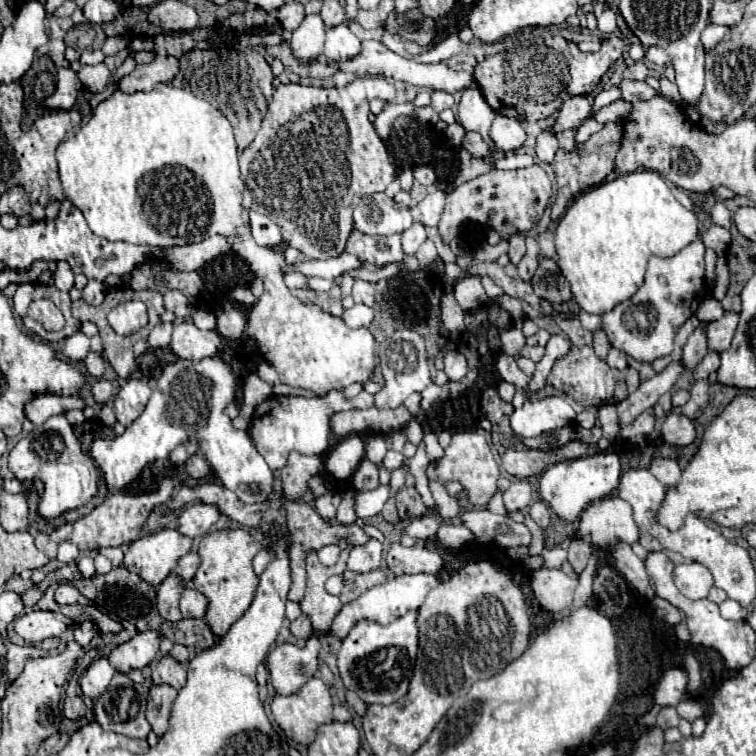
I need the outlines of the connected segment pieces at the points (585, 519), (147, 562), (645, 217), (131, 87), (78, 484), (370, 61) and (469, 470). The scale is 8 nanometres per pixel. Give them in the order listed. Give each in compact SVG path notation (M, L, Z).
M616 495L594 501L580 515L580 537L596 547L614 545L616 541L632 545L638 541L632 507Z
M162 529L134 541L124 555L124 567L156 587L172 573L176 561L190 549L190 537L180 535L176 529Z
M634 171L614 181L606 181L580 195L564 213L556 227L558 267L570 283L572 297L586 313L606 313L626 301L642 285L650 255L670 257L688 247L698 237L698 217L682 207L666 181L656 171Z
M158 57L148 65L138 65L130 75L120 79L118 89L122 93L136 93L136 91L152 91L158 83L168 83L178 73L178 59L174 57Z
M64 415L50 417L40 427L34 427L26 437L22 437L16 447L10 451L8 467L18 481L40 479L46 489L38 505L38 513L46 519L58 517L64 511L86 505L96 495L98 469L88 453L82 451L80 441L76 439L70 423Z
M362 41L362 51L346 61L338 61L338 63L330 63L340 71L346 73L358 73L358 75L386 75L404 83L412 83L416 87L428 87L428 89L440 89L446 93L454 93L454 91L462 91L464 87L478 87L474 77L466 71L452 71L442 63L436 65L424 65L424 63L414 63L410 59L404 59L396 53L392 53L388 47L384 47L380 41Z
M468 431L468 433L452 435L452 443L446 447L446 455L440 461L430 463L426 475L428 475L428 479L438 479L440 483L448 483L448 481L462 483L464 491L466 491L466 499L474 507L484 507L498 493L500 469L492 457L492 451L490 451L486 439L478 433Z

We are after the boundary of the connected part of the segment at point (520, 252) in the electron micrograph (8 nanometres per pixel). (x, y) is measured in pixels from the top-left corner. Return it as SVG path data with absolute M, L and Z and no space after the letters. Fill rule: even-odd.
M514 233L514 235L508 239L508 243L510 243L510 249L508 249L510 261L516 265L516 263L524 257L524 253L526 253L526 247L524 247L524 235L522 235L522 233Z

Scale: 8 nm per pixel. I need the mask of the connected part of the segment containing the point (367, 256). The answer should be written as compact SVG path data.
M354 231L348 239L346 251L356 255L362 263L370 265L388 265L388 263L398 263L406 257L400 245L400 235L392 237L372 237L364 235L360 231Z

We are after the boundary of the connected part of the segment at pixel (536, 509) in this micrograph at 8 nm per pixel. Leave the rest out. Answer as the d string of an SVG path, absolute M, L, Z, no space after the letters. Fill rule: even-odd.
M538 499L538 501L534 501L534 503L530 505L530 517L538 523L540 529L546 529L546 527L550 525L552 511L550 511L550 507L548 507L542 499Z

